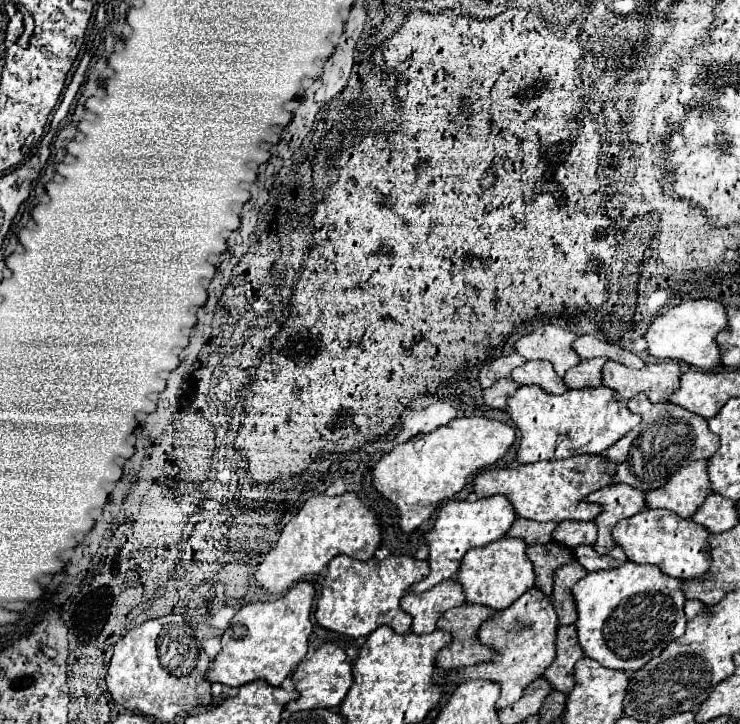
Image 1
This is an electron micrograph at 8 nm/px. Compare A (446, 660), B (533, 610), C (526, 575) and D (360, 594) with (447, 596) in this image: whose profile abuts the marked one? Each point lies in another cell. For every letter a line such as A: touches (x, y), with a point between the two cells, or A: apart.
A: touches (446, 611)
B: apart
C: touches (462, 587)
D: touches (405, 611)

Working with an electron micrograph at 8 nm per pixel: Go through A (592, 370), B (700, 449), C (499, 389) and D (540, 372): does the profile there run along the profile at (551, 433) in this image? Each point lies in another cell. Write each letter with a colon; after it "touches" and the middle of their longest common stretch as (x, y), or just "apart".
A: touches (586, 387)
B: touches (631, 429)
C: touches (509, 397)
D: touches (545, 389)

